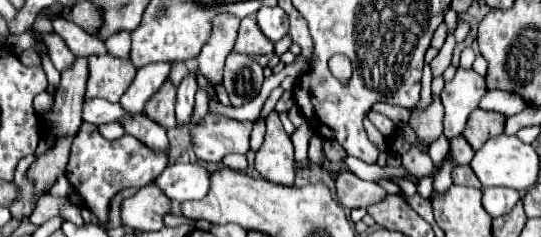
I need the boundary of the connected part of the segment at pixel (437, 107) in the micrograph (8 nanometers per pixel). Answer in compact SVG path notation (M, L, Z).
M433 96L433 104L423 112L413 112L409 124L417 132L419 142L425 144L425 150L429 150L429 146L435 140L439 140L439 136L443 134L443 106L441 106L441 100Z

